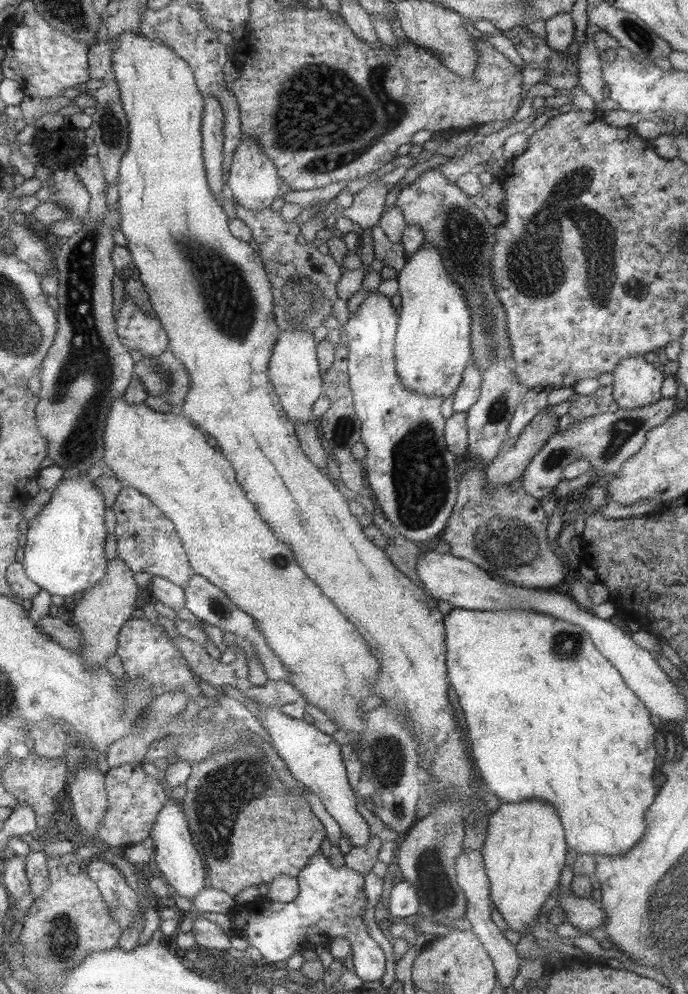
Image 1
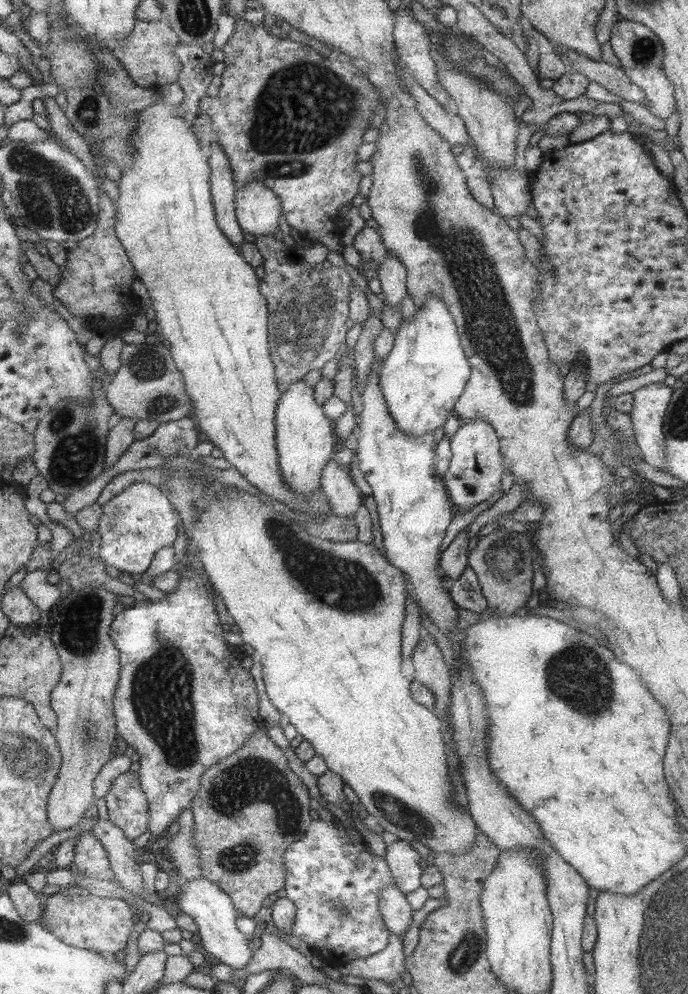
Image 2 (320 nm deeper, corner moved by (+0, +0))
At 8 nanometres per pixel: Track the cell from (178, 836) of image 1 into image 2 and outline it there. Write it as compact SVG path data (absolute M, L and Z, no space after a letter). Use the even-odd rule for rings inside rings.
M204 876L200 878L194 878L194 880L181 881L181 893L177 896L177 906L188 915L194 918L194 921L200 926L197 932L199 942L202 943L204 950L207 952L207 957L214 956L221 963L228 964L235 968L235 970L243 970L249 961L252 960L252 954L254 953L254 947L249 945L248 939L237 926L237 916L239 911L234 905L232 898L224 890L221 890L220 886L217 886L215 882L211 882Z

